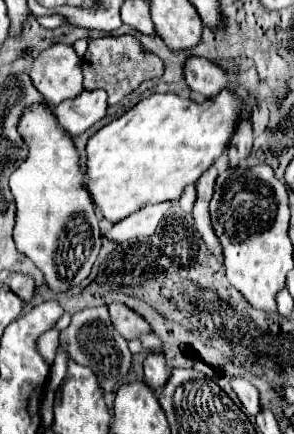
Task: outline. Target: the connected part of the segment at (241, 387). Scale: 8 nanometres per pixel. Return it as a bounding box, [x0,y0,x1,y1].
[231,378,261,416]

